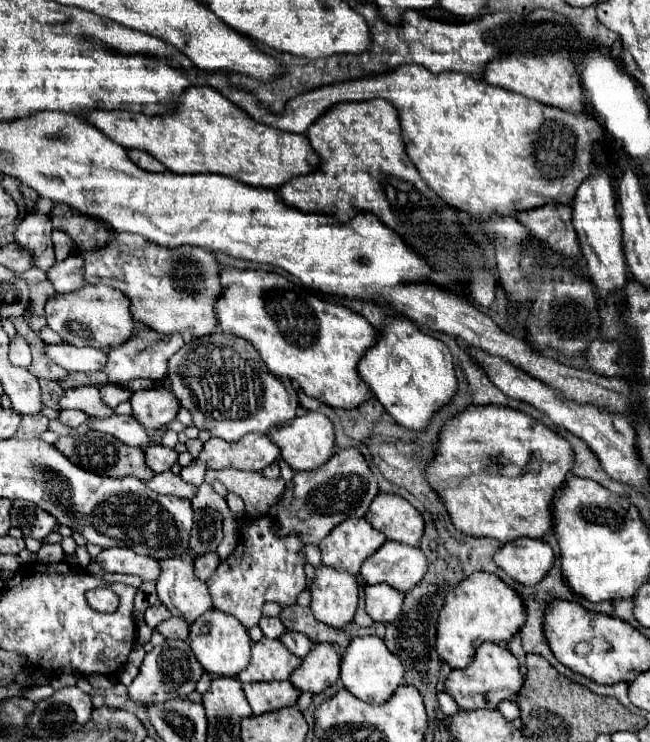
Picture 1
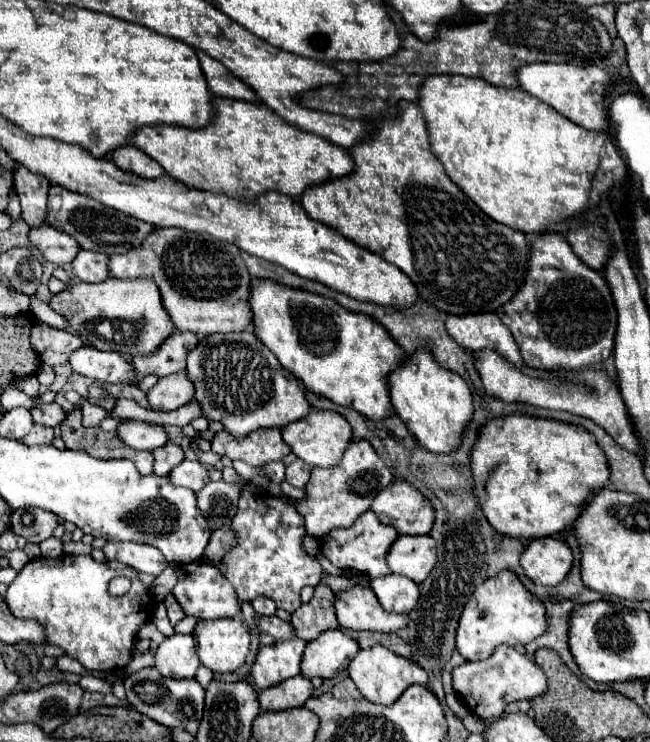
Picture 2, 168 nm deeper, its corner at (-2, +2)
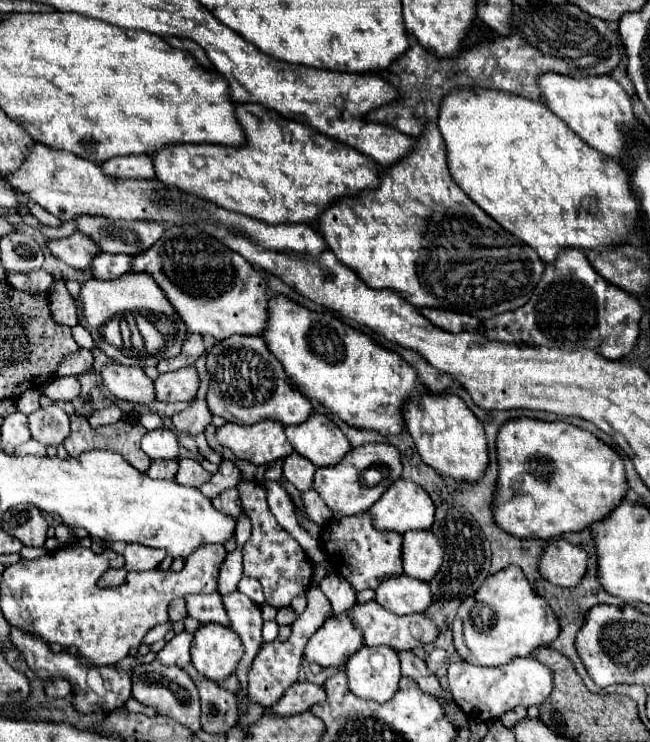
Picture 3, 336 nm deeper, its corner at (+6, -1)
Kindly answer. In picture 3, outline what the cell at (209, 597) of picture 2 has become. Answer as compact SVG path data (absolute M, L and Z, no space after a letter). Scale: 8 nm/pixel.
M212 593L212 595L186 595L186 603L188 603L190 617L198 619L200 623L228 625L228 615L224 611L220 593Z

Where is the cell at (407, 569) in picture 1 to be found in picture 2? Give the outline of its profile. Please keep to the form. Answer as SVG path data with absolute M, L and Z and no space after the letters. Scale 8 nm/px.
M398 536L386 554L386 564L392 574L402 574L420 584L436 564L436 542L430 536Z

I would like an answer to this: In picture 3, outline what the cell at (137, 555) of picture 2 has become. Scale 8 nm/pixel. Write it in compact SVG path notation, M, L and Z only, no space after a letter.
M110 543L110 549L126 559L128 571L148 571L156 569L166 557L164 549L152 549L138 543Z

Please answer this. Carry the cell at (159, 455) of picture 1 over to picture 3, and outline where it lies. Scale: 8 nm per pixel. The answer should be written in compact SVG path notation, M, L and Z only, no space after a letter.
M160 459L160 461L152 461L152 465L146 471L146 475L152 477L152 479L174 479L176 471L178 471L178 461Z

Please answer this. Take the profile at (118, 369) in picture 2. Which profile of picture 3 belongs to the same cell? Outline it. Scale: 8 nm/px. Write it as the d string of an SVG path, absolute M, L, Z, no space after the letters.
M118 363L104 365L102 383L116 399L136 401L144 405L156 401L154 381L144 373L142 367L126 367Z

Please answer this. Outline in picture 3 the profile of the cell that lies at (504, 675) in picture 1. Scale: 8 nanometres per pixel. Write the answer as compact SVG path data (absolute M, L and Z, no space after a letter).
M520 657L504 667L478 667L466 661L452 663L448 667L450 691L456 705L474 721L496 721L500 715L512 711L518 705L540 707L552 691L552 671L534 657Z

